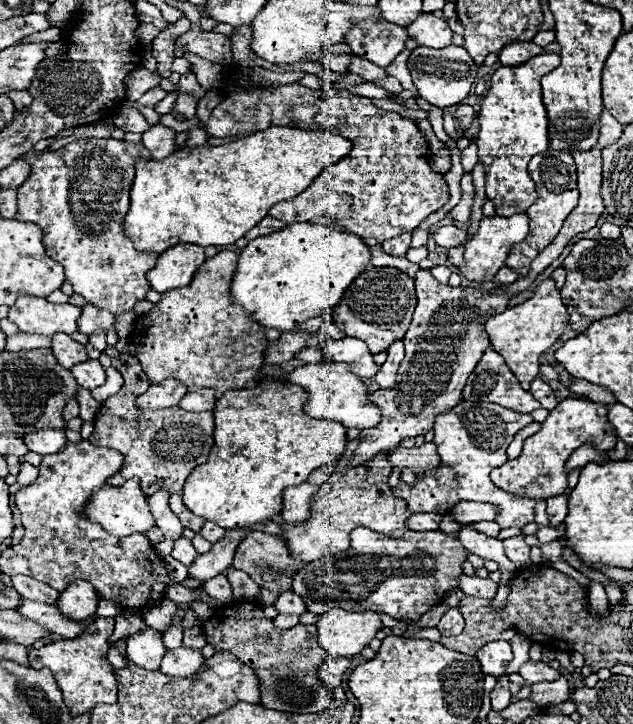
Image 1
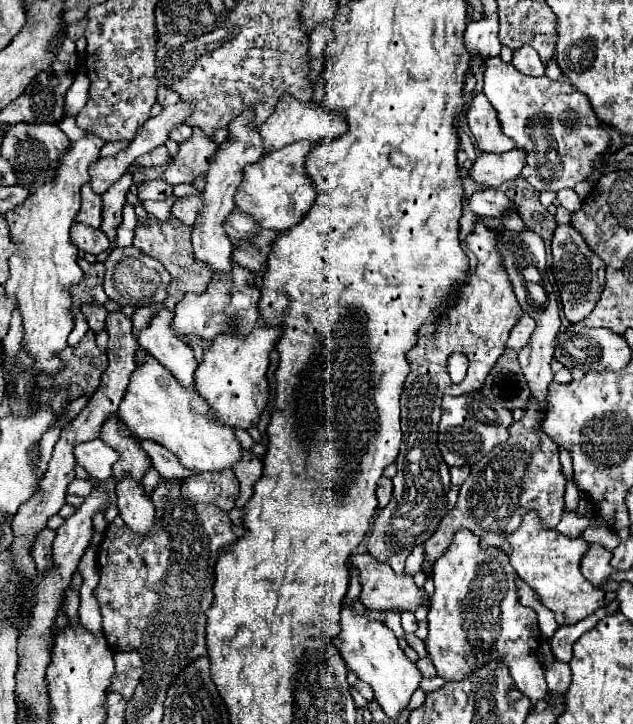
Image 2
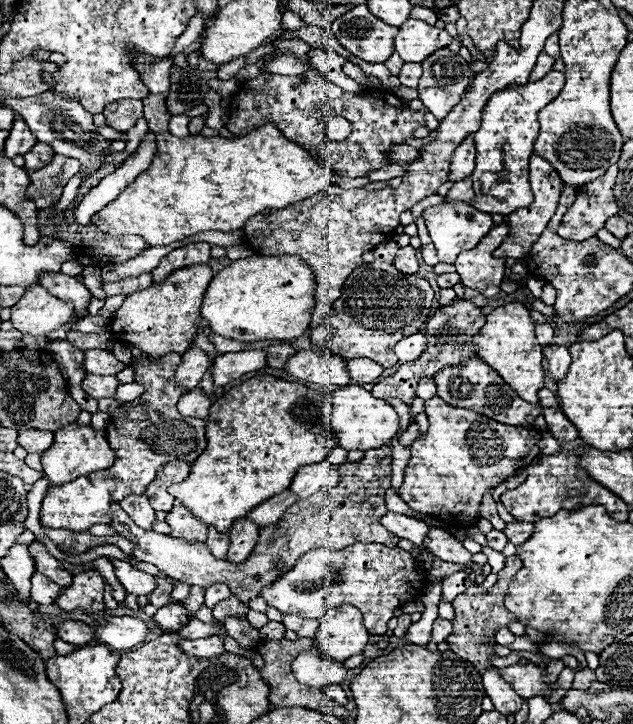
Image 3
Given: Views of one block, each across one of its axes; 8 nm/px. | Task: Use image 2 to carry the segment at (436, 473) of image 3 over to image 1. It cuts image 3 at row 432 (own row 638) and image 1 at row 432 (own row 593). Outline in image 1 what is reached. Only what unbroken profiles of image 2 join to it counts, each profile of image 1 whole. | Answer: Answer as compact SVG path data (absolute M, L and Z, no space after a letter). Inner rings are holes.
M488 402L456 404L448 412L436 416L434 420L434 434L436 434L434 444L438 446L438 454L442 456L442 466L438 470L418 474L416 486L400 482L394 494L406 498L410 512L426 510L442 514L444 510L452 510L454 504L460 500L472 500L472 502L496 504L498 506L496 522L500 524L500 528L510 528L510 526L522 528L534 522L532 510L536 506L536 500L508 494L490 480L490 470L502 466L502 462L508 460L506 448L512 442L514 434L532 422L534 418L530 414L518 414L498 404L488 404Z

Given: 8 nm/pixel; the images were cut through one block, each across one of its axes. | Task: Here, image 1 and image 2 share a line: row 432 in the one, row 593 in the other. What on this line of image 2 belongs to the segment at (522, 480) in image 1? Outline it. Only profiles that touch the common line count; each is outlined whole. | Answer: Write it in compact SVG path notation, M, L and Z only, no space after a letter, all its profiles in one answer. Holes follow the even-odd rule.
M530 512L524 516L518 530L510 534L508 542L512 546L512 568L536 592L538 600L556 614L556 622L560 626L576 624L608 604L606 592L592 586L580 572L580 560L588 548L588 542L584 538L568 538L558 534L556 530L546 530L542 528L540 518Z

